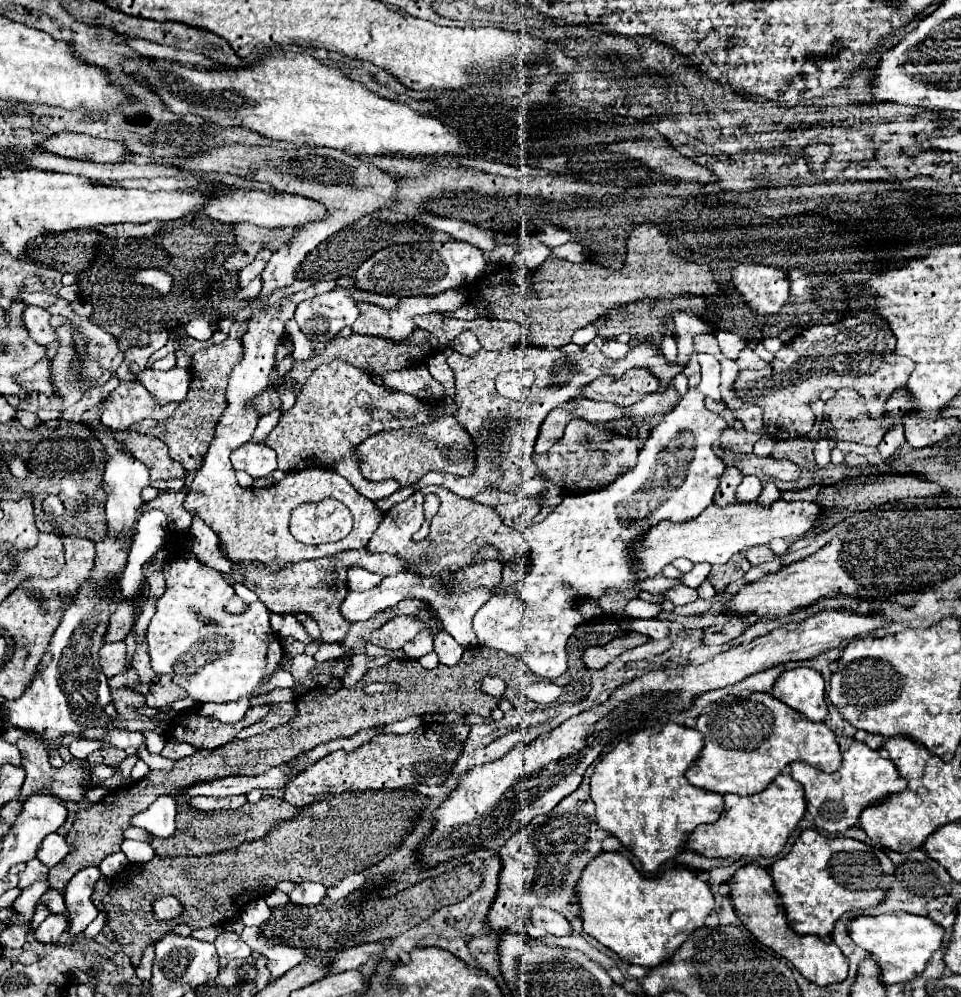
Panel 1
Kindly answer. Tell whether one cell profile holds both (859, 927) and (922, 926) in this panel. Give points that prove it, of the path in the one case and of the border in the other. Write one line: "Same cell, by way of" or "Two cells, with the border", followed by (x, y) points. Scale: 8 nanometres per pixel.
Same cell, by way of (890, 926)

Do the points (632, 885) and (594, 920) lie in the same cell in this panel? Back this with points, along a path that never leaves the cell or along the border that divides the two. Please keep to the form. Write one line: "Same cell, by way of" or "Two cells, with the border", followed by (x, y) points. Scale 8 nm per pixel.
Same cell, by way of (612, 898)

